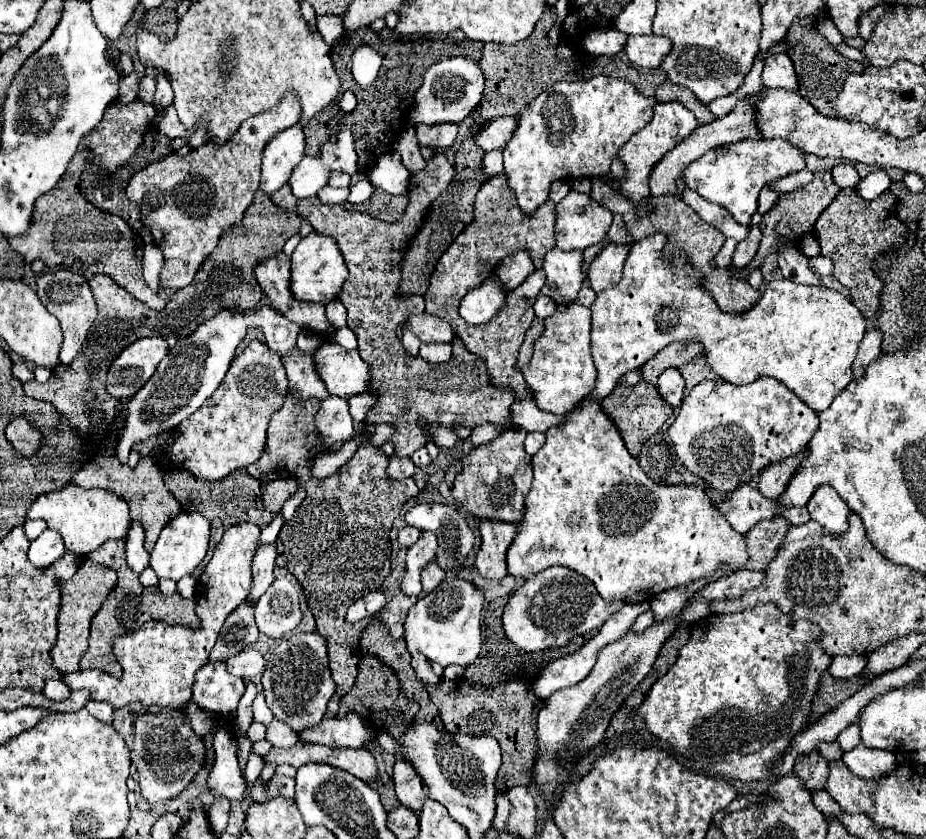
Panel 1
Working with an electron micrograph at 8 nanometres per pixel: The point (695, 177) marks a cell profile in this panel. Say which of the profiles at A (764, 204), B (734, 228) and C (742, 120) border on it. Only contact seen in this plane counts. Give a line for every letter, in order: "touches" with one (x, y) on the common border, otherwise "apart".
A: touches (758, 196)
B: touches (722, 207)
C: touches (690, 163)

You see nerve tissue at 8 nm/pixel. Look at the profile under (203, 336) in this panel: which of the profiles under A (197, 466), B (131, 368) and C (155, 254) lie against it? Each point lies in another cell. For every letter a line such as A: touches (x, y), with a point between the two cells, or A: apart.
A: touches (210, 396)
B: touches (151, 375)
C: apart

